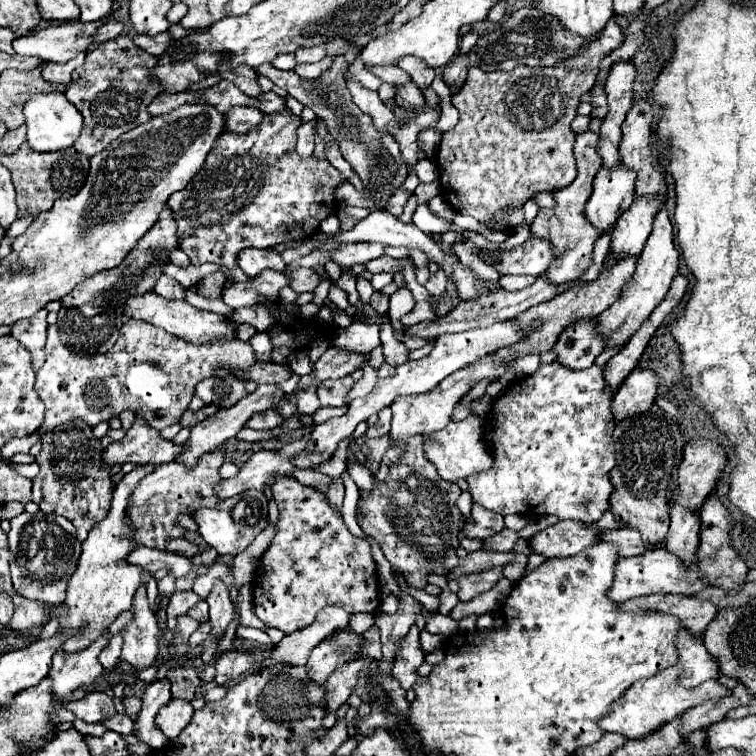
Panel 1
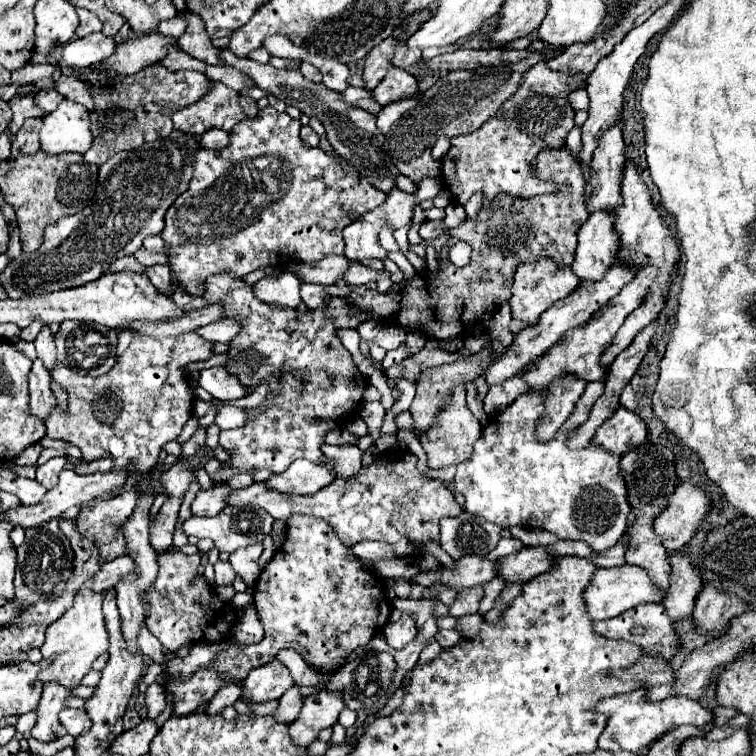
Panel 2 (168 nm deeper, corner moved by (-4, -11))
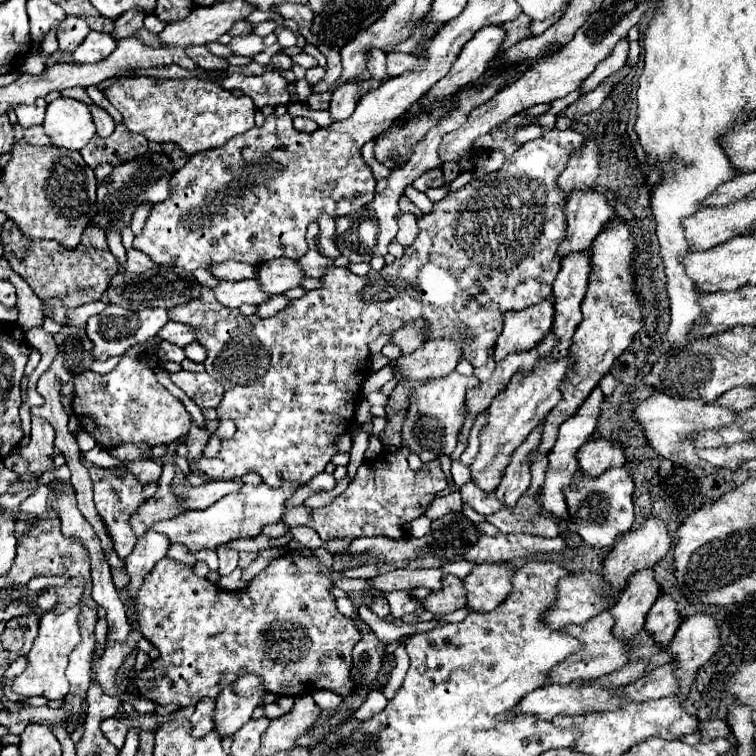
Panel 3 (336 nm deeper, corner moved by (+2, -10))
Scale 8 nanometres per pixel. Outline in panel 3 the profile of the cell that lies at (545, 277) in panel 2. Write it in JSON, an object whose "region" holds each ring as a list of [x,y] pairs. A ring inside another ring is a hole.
{"region":[[[544,299],[524,311],[510,311],[504,315],[504,329],[496,341],[494,359],[500,363],[510,353],[530,351],[540,343],[552,329],[554,307],[552,299]]]}

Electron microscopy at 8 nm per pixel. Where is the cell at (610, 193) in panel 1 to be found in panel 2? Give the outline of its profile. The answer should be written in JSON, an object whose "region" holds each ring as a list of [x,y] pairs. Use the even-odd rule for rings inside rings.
{"region":[[[592,212],[578,230],[578,248],[574,254],[574,272],[580,280],[600,280],[614,264],[620,236],[614,228],[616,212]]]}

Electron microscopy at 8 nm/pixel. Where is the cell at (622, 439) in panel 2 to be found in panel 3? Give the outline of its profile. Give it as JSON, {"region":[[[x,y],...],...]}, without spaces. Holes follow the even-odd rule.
{"region":[[[590,439],[584,443],[576,455],[580,471],[586,477],[596,477],[612,467],[622,467],[626,463],[624,449],[610,439]]]}

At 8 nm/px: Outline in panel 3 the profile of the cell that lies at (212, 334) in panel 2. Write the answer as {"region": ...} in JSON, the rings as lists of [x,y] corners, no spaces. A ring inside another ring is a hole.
{"region":[[[168,321],[160,331],[158,331],[158,337],[162,341],[168,341],[176,347],[186,347],[188,343],[194,341],[196,335],[192,335],[192,331],[188,331],[188,327],[184,327],[182,323],[176,323],[176,321]]]}

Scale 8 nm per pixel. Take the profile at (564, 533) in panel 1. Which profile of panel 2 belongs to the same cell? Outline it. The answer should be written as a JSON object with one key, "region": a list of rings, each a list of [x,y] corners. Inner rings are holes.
{"region":[[[524,546],[520,552],[500,558],[498,576],[508,582],[528,582],[556,564],[556,556],[542,546]]]}

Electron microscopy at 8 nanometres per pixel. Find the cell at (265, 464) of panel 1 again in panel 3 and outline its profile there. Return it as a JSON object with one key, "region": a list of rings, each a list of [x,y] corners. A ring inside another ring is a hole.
{"region":[[[166,463],[162,466],[158,491],[156,495],[138,507],[138,511],[130,517],[130,527],[136,537],[140,537],[146,529],[150,529],[156,521],[172,519],[178,513],[182,513],[180,507],[176,507],[176,495],[171,492],[171,480],[175,476],[174,463]]]}

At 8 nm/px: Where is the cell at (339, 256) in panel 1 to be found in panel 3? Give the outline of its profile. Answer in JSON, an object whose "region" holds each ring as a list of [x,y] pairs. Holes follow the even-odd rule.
{"region":[[[272,259],[258,267],[256,281],[260,283],[260,289],[268,295],[284,293],[286,289],[298,287],[304,279],[302,269],[292,259]]]}

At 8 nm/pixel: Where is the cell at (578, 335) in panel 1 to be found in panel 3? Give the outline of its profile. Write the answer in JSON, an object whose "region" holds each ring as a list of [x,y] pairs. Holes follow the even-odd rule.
{"region":[[[542,423],[528,435],[528,439],[514,451],[512,461],[502,477],[500,487],[496,489],[496,497],[506,503],[508,507],[514,507],[518,503],[518,499],[524,495],[524,491],[530,485],[530,463],[528,457],[530,453],[536,449],[536,445],[540,443],[540,431],[542,431]]]}

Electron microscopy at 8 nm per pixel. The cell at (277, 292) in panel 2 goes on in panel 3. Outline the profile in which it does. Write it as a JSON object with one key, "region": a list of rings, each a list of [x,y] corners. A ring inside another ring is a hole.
{"region":[[[254,279],[232,281],[232,283],[222,281],[214,287],[214,295],[224,307],[230,307],[230,309],[240,307],[242,303],[260,305],[270,299],[270,295],[264,295],[264,291],[260,291],[260,283],[256,283]]]}

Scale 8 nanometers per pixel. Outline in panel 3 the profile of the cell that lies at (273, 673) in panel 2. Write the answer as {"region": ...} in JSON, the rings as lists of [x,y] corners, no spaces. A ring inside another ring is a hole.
{"region":[[[244,675],[244,679],[226,687],[216,699],[216,709],[212,713],[218,737],[224,739],[234,735],[262,703],[262,695],[264,691],[260,691],[260,679],[256,679],[256,675]]]}

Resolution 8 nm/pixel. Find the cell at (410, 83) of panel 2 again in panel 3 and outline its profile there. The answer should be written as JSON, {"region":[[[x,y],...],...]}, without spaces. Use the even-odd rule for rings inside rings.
{"region":[[[370,49],[368,53],[366,53],[366,67],[368,67],[368,73],[374,77],[374,79],[382,79],[382,77],[386,77],[386,55],[384,55],[384,51],[380,51],[380,49]]]}

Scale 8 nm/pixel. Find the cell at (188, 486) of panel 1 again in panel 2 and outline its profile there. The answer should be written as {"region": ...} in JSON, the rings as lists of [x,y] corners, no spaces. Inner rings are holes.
{"region":[[[130,488],[106,502],[84,506],[82,512],[76,516],[78,528],[82,528],[82,532],[86,532],[90,540],[96,540],[104,562],[128,554],[128,546],[122,536],[122,526],[134,512],[138,500],[140,492]]]}

